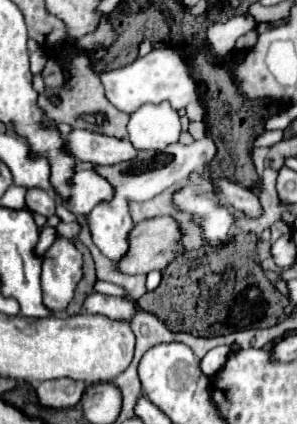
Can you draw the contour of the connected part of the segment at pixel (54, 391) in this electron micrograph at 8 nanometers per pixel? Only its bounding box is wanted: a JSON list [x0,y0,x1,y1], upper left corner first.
[37,378,85,408]

